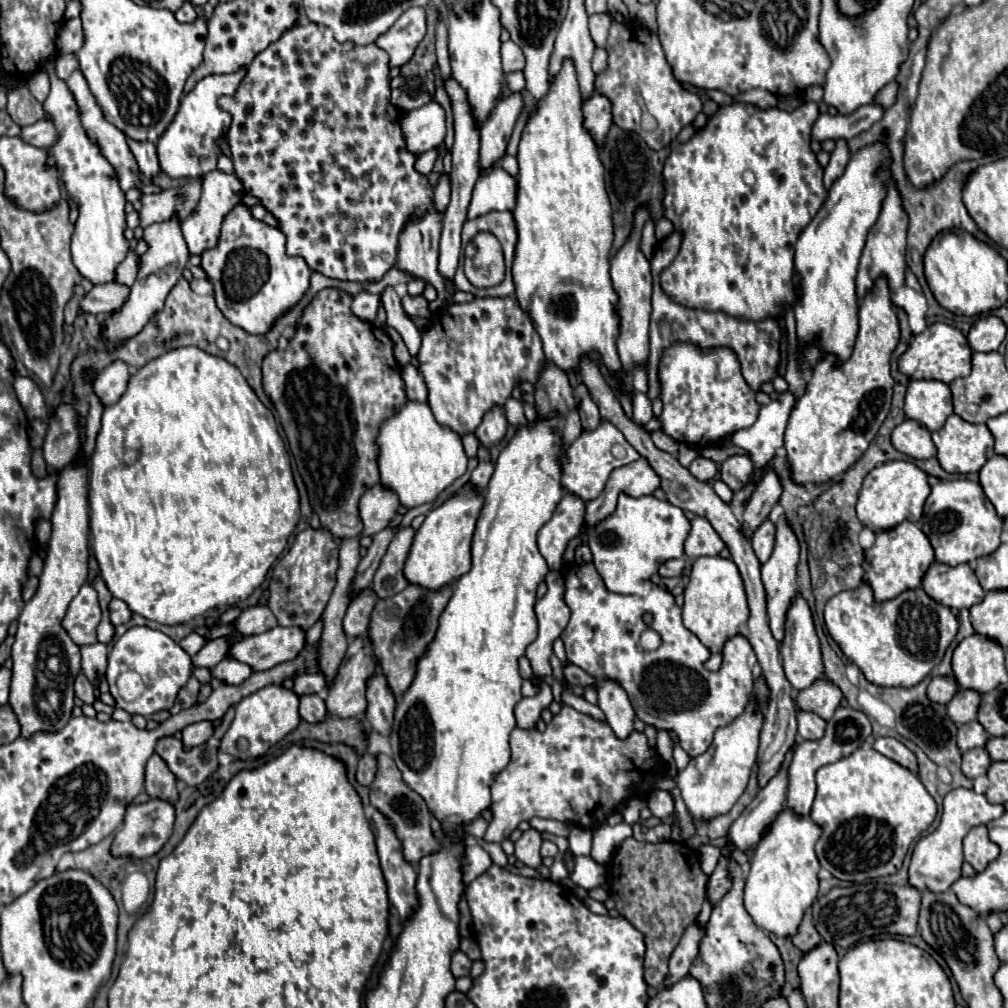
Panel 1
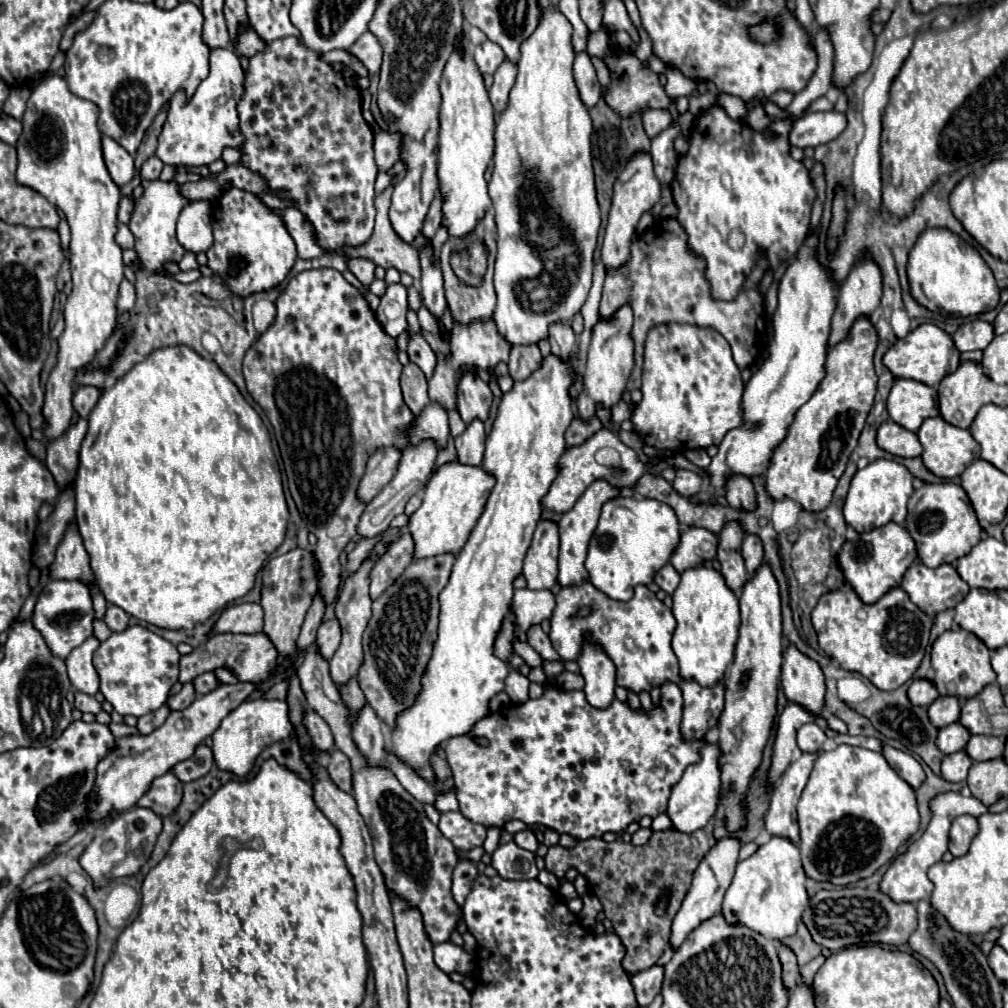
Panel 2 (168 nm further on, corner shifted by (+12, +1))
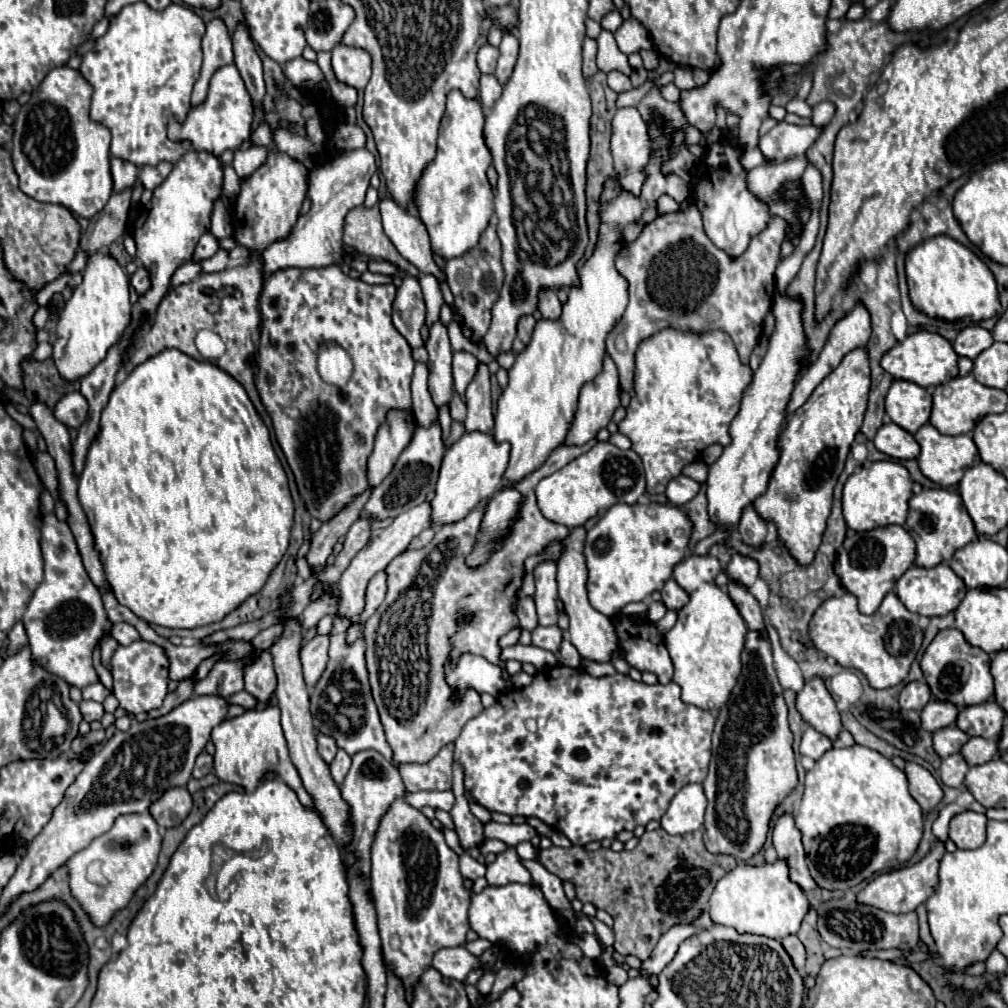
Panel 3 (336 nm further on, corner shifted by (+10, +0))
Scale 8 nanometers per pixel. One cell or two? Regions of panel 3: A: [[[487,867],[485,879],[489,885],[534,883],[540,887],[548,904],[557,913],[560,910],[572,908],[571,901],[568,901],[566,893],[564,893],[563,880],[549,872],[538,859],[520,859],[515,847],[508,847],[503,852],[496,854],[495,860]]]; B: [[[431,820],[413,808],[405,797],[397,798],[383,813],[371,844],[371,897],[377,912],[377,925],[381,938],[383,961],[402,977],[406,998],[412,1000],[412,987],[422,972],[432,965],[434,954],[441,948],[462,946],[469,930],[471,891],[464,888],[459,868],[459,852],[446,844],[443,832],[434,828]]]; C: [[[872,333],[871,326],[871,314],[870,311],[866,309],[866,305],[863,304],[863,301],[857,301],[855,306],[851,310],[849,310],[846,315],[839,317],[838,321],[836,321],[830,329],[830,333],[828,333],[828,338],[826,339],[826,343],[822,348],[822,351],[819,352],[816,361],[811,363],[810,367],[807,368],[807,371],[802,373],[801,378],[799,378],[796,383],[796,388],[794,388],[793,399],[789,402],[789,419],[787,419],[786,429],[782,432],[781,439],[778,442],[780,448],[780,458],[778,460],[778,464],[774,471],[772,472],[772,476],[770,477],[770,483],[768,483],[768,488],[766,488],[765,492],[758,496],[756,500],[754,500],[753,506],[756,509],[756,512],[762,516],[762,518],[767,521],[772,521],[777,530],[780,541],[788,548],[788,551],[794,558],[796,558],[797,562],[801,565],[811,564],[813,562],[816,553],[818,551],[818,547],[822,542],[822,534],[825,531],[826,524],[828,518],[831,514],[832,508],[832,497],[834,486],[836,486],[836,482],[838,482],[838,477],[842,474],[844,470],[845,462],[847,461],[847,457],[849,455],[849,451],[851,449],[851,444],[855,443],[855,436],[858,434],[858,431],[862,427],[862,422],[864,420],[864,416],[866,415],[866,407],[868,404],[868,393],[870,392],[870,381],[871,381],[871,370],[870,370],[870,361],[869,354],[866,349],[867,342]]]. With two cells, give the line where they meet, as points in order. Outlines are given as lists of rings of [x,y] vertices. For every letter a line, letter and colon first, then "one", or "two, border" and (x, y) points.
A: two, border (522, 859), (521, 861), (528, 869), (533, 882)
B: one
C: two, border (864, 347), (855, 347), (848, 351), (815, 386), (805, 401), (790, 414)

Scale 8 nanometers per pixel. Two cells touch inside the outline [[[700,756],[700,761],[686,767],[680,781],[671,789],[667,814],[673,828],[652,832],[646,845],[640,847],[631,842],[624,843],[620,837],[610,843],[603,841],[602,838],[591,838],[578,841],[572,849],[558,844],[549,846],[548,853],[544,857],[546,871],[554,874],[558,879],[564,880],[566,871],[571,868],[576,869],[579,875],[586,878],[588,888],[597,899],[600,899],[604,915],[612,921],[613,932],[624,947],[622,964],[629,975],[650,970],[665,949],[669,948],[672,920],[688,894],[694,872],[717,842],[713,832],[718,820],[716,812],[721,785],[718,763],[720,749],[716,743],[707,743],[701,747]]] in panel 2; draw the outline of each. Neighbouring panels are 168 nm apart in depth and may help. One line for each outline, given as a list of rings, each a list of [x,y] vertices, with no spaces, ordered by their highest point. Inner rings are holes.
[[[707,743],[701,747],[701,759],[698,763],[689,765],[684,770],[682,778],[671,789],[667,814],[673,828],[685,834],[694,833],[705,827],[710,818],[716,817],[718,796],[720,793],[720,749],[716,743]]]
[[[718,817],[710,818],[705,827],[691,834],[682,833],[675,828],[654,831],[646,845],[640,847],[631,842],[624,843],[620,837],[610,843],[603,841],[602,838],[585,839],[578,841],[572,849],[558,844],[552,845],[548,847],[548,853],[544,857],[545,868],[560,880],[565,879],[566,871],[571,868],[586,878],[588,888],[597,899],[600,899],[604,915],[612,921],[613,932],[624,947],[622,964],[625,971],[629,975],[639,974],[639,971],[650,970],[665,949],[669,948],[672,920],[688,894],[694,872],[710,849],[716,845],[717,840],[713,832],[717,820]]]

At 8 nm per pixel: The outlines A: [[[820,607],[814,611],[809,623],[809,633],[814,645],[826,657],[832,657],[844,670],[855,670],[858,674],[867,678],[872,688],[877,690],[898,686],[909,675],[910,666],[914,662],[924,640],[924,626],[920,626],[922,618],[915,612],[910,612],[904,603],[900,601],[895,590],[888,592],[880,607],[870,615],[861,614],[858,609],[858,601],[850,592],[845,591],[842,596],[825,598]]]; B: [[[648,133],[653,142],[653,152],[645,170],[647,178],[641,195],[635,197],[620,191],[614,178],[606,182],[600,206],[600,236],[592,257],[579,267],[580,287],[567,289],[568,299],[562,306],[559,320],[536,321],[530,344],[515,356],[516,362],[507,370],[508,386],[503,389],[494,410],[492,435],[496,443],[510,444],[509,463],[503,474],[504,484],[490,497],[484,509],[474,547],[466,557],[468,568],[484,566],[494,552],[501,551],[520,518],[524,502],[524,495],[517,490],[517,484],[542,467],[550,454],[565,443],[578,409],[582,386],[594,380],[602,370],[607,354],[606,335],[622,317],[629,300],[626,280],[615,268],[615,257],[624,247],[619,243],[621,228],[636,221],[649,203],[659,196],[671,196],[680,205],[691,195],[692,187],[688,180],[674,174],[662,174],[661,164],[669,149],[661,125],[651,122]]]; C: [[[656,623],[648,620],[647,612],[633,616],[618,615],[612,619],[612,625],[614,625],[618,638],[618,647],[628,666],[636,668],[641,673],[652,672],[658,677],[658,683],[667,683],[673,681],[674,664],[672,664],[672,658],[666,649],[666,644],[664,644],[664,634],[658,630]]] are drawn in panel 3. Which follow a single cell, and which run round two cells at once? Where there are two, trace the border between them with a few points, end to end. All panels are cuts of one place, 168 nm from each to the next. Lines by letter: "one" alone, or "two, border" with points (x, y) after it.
A: one
B: one
C: one

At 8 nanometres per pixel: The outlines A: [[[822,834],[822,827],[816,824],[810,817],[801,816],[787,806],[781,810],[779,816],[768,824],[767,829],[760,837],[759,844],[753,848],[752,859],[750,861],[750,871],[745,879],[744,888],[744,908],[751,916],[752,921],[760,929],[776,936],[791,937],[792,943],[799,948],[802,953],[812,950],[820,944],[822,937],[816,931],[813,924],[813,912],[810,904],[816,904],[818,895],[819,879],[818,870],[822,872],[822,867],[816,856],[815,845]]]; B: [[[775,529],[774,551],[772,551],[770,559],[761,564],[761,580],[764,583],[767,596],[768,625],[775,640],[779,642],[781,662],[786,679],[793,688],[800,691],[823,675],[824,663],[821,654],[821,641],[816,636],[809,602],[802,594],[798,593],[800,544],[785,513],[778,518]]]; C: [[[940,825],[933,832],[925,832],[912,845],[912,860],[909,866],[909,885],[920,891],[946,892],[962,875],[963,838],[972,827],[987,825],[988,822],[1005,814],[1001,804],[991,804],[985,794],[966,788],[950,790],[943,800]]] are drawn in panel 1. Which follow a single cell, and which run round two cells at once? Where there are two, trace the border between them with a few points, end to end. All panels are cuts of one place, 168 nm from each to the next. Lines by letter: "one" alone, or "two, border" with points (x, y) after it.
A: two, border (809, 910), (801, 917), (795, 933), (790, 936)
B: two, border (797, 592), (790, 600), (785, 612), (781, 643)
C: one

